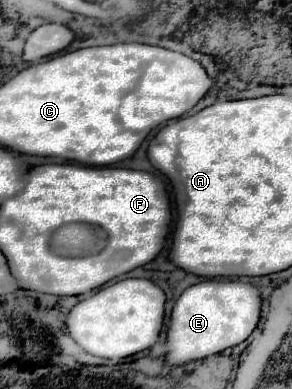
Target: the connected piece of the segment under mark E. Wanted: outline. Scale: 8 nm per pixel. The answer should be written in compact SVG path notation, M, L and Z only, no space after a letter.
M205 279L191 285L173 307L165 361L169 365L183 365L221 353L227 347L235 347L253 333L259 317L261 293L253 283L243 283L239 279Z

